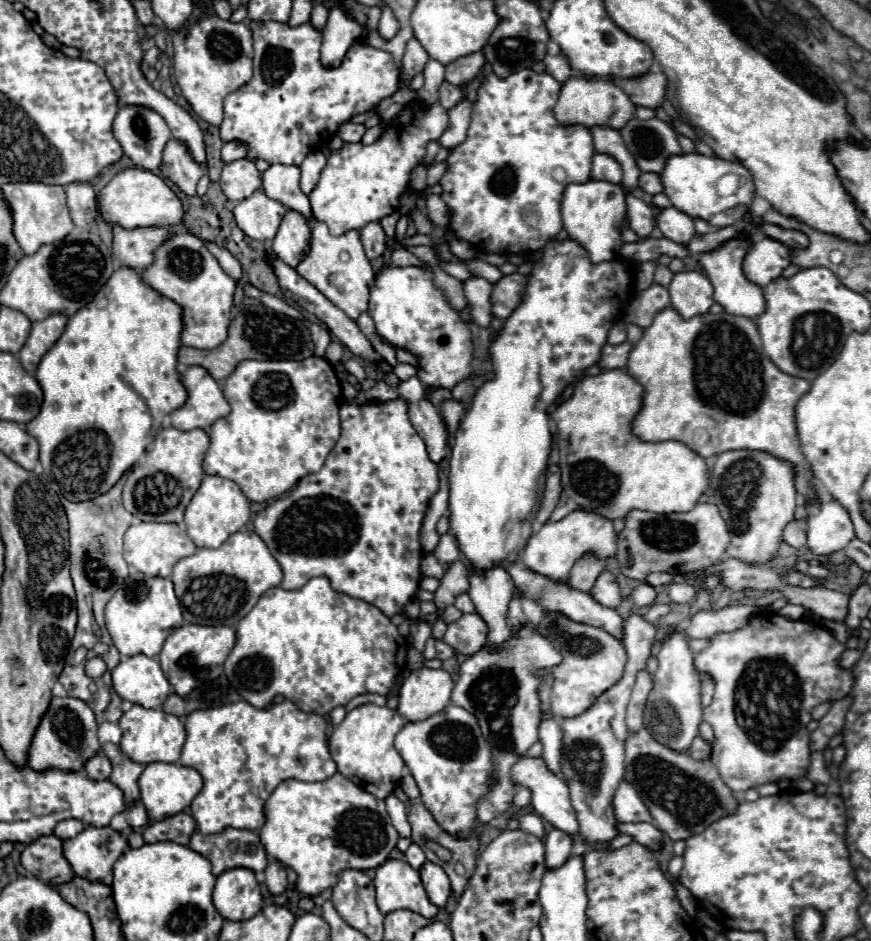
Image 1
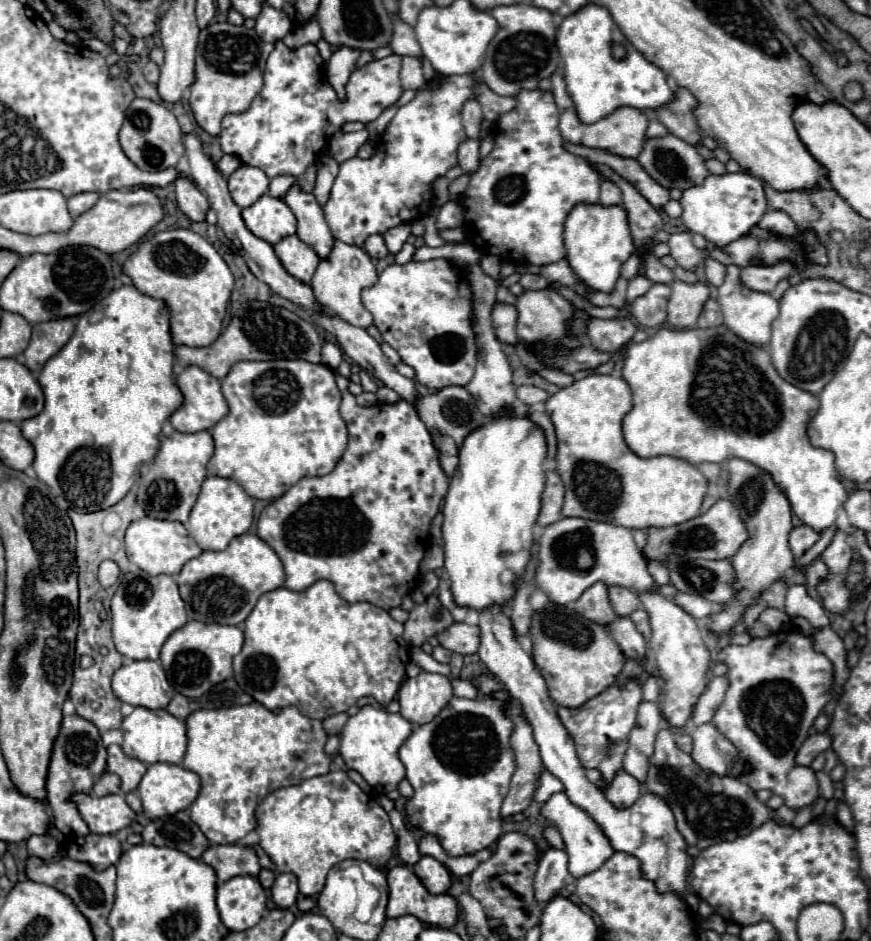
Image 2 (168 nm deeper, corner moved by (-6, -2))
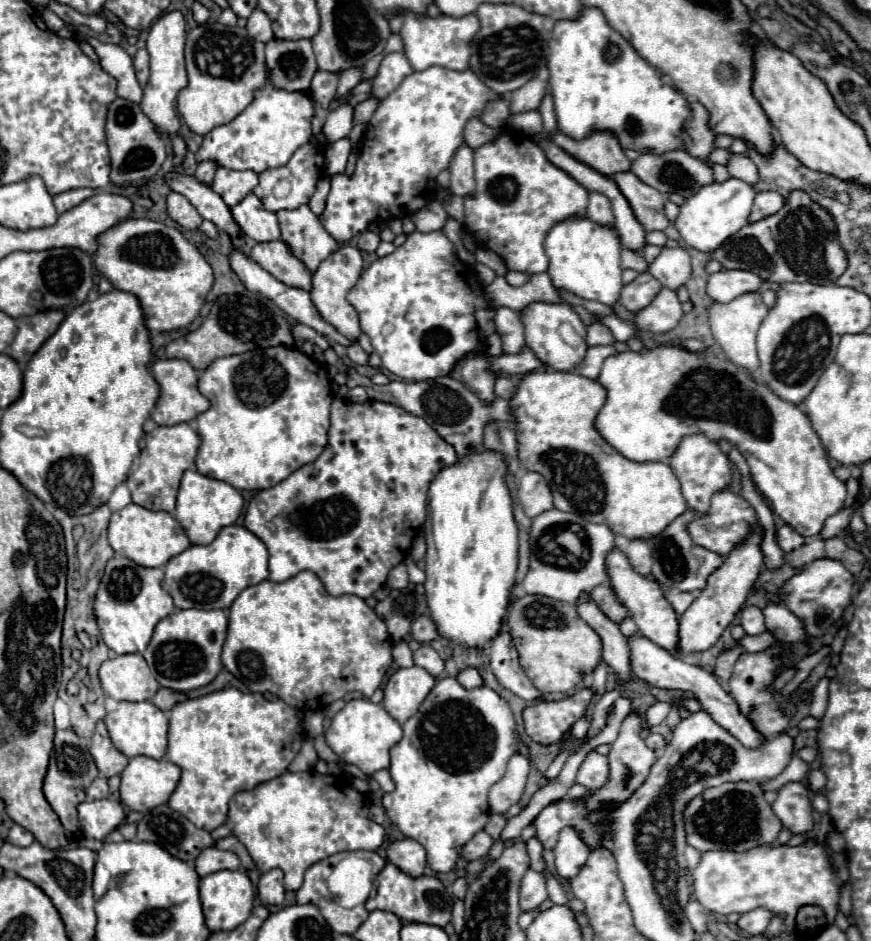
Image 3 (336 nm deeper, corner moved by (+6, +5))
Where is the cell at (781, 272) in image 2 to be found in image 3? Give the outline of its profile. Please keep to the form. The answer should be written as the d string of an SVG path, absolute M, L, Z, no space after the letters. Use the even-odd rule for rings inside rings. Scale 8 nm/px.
M718 271L708 279L708 295L714 301L728 303L742 293L758 291L762 287L762 279L752 271Z

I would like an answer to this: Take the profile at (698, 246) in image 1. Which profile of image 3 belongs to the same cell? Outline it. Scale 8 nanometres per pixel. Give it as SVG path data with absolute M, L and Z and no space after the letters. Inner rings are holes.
M794 191L776 215L758 223L748 223L742 229L742 245L744 269L774 283L810 281L822 285L824 271L826 283L834 283L846 269L846 253L836 241L836 225L832 217L802 191Z

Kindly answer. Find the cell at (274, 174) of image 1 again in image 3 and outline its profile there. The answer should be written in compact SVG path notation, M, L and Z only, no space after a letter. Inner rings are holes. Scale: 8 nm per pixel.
M300 205L298 209L282 209L276 215L282 229L282 241L308 267L308 271L316 271L320 261L338 249L338 243L324 231L308 205Z

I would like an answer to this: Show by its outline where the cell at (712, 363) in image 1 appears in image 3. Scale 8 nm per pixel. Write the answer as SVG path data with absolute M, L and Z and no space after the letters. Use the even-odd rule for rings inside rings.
M676 339L658 347L642 347L640 351L622 351L604 361L598 381L608 391L608 399L596 417L596 429L624 457L640 463L668 463L684 437L702 433L712 441L726 439L746 457L760 493L772 503L774 513L802 537L818 535L824 521L842 509L846 485L834 475L820 437L808 423L806 411L796 403L780 399L766 383L754 381L748 371L732 363L728 357L720 357L712 347L704 353L688 351L682 347L680 339Z

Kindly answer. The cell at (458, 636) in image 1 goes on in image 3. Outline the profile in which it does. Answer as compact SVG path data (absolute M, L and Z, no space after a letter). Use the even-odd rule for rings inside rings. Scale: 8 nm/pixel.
M420 615L414 623L412 623L412 629L410 629L412 637L420 643L428 643L428 641L434 641L434 639L440 639L440 633L436 629L436 623L432 623L432 619L428 615Z

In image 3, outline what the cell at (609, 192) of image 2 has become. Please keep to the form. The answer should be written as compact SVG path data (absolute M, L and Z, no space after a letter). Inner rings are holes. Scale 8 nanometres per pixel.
M592 191L590 193L590 203L588 203L588 209L586 209L586 217L596 221L596 223L602 223L602 225L614 225L610 199L602 193Z

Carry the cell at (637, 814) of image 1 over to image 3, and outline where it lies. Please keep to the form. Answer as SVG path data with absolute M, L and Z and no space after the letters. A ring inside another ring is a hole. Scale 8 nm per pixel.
M588 753L578 775L576 783L588 787L590 791L596 791L608 783L608 759L598 753Z

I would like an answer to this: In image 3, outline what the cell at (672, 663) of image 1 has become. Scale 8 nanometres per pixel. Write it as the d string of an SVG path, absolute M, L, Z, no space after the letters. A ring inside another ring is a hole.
M614 549L608 559L606 559L606 565L608 565L608 575L610 575L610 583L616 591L616 595L620 597L620 601L628 607L634 623L638 625L638 631L650 639L652 643L656 643L658 647L666 649L666 651L676 651L676 639L678 637L678 615L676 611L672 609L672 605L664 599L664 593L660 589L660 585L644 575L638 575L632 565L628 563L626 555L618 549Z

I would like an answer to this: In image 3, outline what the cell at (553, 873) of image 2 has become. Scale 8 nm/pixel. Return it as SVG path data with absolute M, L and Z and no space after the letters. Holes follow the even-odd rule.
M528 869L524 873L522 883L520 883L520 907L522 907L522 911L536 909L544 899L548 899L546 875L540 871Z

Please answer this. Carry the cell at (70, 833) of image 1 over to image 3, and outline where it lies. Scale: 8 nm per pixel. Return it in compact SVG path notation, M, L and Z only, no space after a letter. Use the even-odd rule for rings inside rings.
M56 729L54 737L54 751L50 757L48 773L44 777L44 797L50 803L50 807L56 811L60 817L60 823L64 825L66 831L76 833L78 831L78 817L76 817L76 807L78 803L84 801L86 793L84 789L98 777L98 769L92 761L92 755L88 753L88 747L82 737L78 737L72 729Z

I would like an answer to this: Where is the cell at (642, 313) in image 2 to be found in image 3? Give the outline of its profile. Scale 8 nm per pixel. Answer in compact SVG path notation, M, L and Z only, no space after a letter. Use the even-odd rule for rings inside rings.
M640 273L632 283L628 283L622 293L620 293L620 303L632 311L638 313L644 307L648 307L648 303L652 303L652 299L658 295L658 291L662 289L662 285L650 275L650 273Z

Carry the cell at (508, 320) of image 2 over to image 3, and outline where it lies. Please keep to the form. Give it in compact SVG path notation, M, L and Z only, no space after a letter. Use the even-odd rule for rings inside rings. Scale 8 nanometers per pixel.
M496 307L492 321L496 325L496 333L502 337L504 353L518 353L524 347L524 329L520 315L508 307Z

